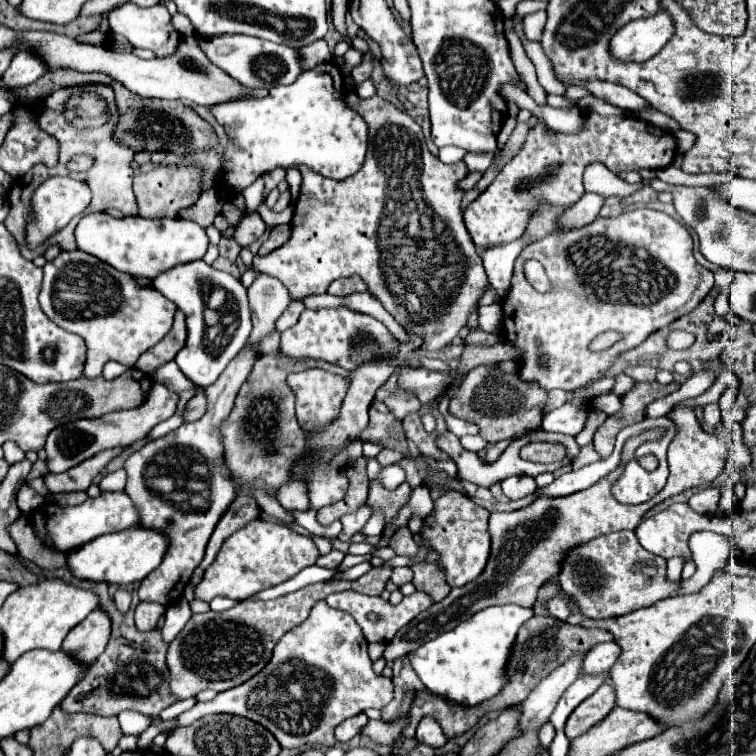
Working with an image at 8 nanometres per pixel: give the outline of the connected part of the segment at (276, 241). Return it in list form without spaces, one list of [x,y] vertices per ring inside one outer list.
[[[291,225],[275,227],[275,229],[269,233],[269,239],[259,247],[259,255],[267,255],[267,253],[279,249],[289,237],[291,237]]]

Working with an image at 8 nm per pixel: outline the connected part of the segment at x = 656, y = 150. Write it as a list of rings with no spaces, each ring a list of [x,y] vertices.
[[[587,113],[583,127],[577,133],[559,133],[547,129],[543,123],[537,123],[535,129],[529,131],[519,155],[507,163],[489,189],[465,209],[465,227],[479,251],[515,241],[525,233],[529,219],[535,215],[541,203],[567,207],[583,197],[581,177],[587,165],[599,161],[613,173],[641,169],[657,171],[671,165],[675,147],[673,133],[633,117],[601,117],[597,113]]]

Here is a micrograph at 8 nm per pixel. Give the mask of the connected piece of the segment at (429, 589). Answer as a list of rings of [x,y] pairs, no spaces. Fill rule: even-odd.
[[[419,563],[413,567],[413,585],[417,591],[427,593],[435,603],[445,599],[451,591],[451,587],[445,583],[445,575],[441,575],[441,569],[431,563]]]

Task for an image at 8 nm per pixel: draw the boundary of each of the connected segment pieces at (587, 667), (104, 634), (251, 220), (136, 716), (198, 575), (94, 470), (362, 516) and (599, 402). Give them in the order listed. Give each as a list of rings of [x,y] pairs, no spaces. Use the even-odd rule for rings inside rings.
[[[609,641],[609,643],[601,643],[597,647],[593,647],[589,653],[587,653],[587,659],[585,659],[585,665],[583,665],[583,673],[601,673],[601,671],[607,671],[613,667],[613,663],[617,661],[619,657],[619,647],[615,641]]]
[[[101,607],[93,609],[87,617],[85,623],[79,623],[63,643],[65,651],[81,651],[81,659],[95,661],[107,647],[111,635],[111,619],[109,613],[103,611]]]
[[[253,213],[253,215],[245,217],[245,219],[237,225],[233,239],[235,239],[241,247],[247,247],[247,245],[251,245],[253,241],[257,241],[263,233],[265,233],[265,223],[263,223],[263,219],[261,219],[257,213]]]
[[[121,711],[117,717],[119,717],[121,729],[123,729],[125,735],[143,733],[143,731],[151,725],[151,721],[153,721],[153,717],[141,715],[141,713],[137,713],[137,711]]]
[[[243,493],[243,495],[229,507],[229,511],[221,517],[221,521],[217,523],[217,527],[215,527],[215,531],[213,531],[209,543],[207,543],[205,557],[203,557],[203,561],[201,561],[201,564],[195,569],[191,576],[190,584],[192,586],[196,586],[201,582],[205,569],[209,567],[209,563],[213,563],[213,559],[215,559],[217,551],[221,549],[223,541],[225,541],[229,535],[233,535],[235,531],[239,531],[241,527],[245,527],[249,521],[257,519],[257,517],[259,517],[259,505],[257,505],[247,493]]]
[[[113,447],[99,451],[91,459],[85,459],[77,467],[61,473],[61,475],[45,475],[45,485],[51,493],[63,493],[63,491],[87,491],[87,487],[93,483],[93,479],[101,473],[101,469],[119,457],[125,451],[125,447]]]
[[[365,503],[365,505],[361,505],[353,515],[345,515],[343,531],[339,533],[337,539],[339,539],[339,541],[351,541],[351,537],[365,527],[365,523],[367,523],[367,519],[371,517],[371,513],[373,513],[371,507]]]
[[[605,393],[605,395],[599,395],[595,401],[591,401],[589,407],[599,409],[599,411],[605,411],[607,415],[613,415],[615,411],[621,409],[621,401],[613,393]]]

